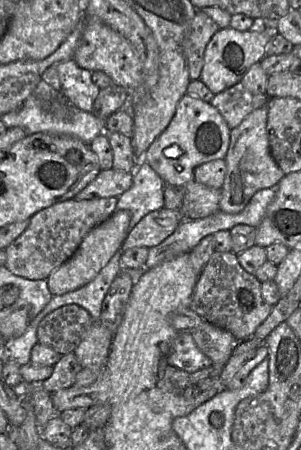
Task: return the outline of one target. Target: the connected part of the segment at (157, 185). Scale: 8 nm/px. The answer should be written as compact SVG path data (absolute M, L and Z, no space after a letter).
M139 162L132 186L117 197L117 210L130 213L129 231L148 213L164 207L164 181L147 162Z

